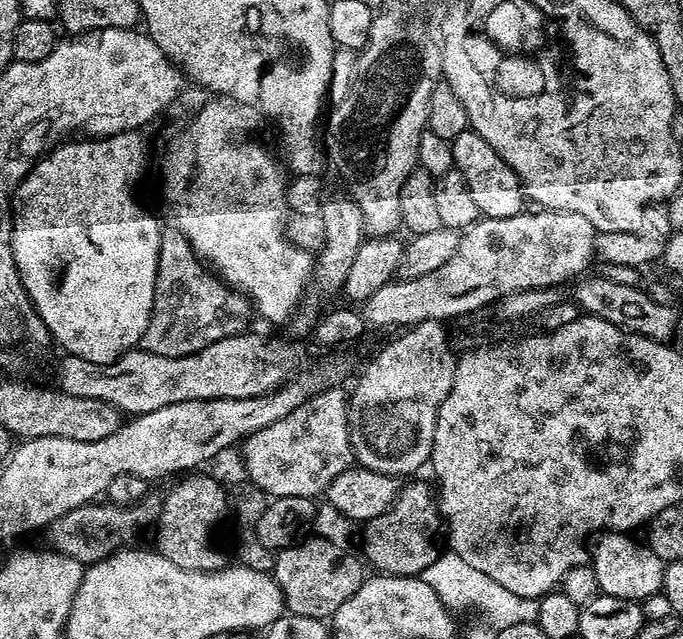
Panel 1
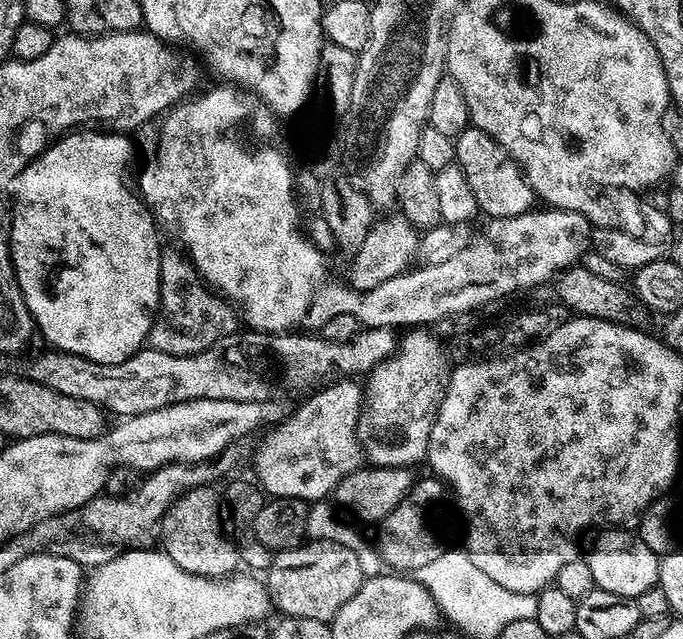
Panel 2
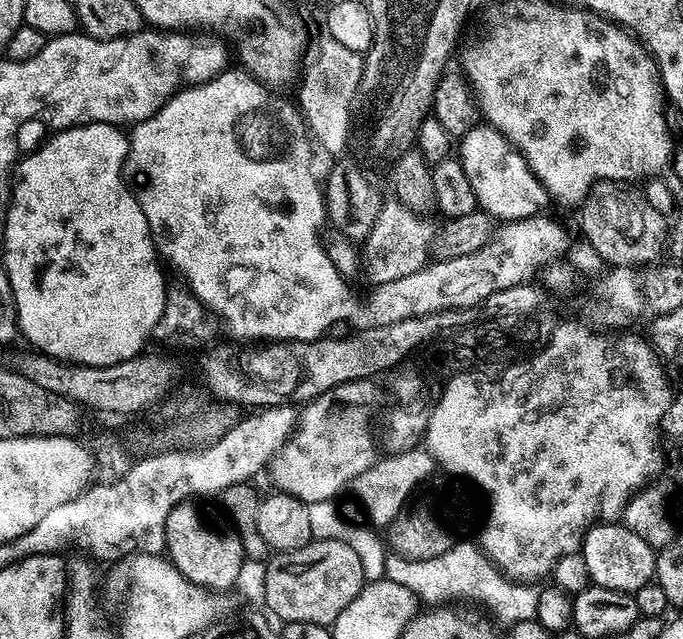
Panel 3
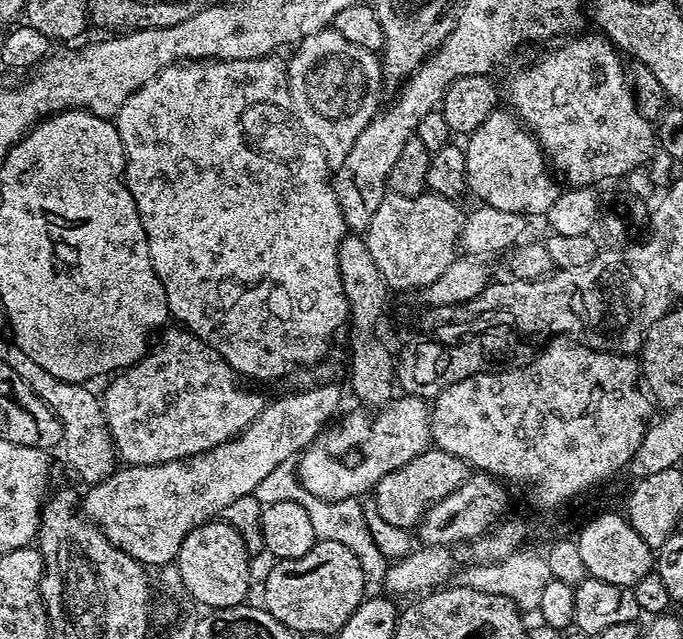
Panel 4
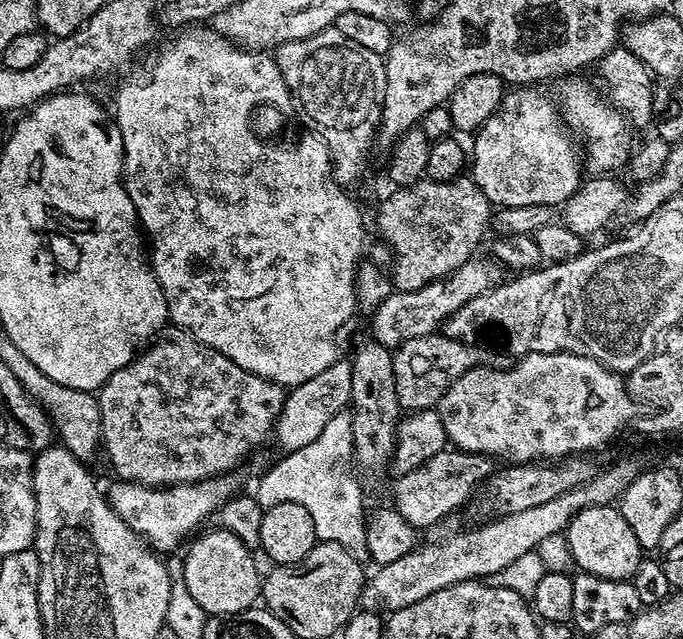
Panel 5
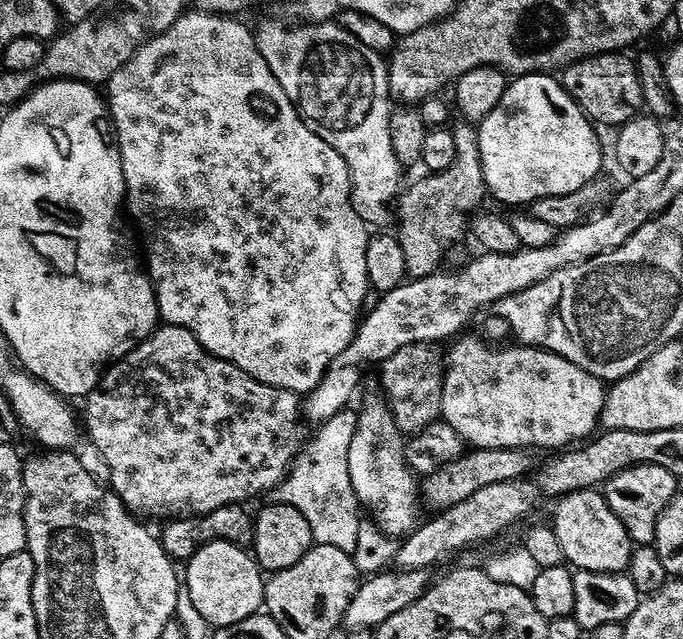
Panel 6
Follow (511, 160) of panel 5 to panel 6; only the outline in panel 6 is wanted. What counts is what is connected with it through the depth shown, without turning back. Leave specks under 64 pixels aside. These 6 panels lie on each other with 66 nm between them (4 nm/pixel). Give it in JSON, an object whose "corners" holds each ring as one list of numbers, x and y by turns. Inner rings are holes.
{"corners":[[531,72,509,79,498,106,494,106,494,110,490,110,490,114,479,121,476,129,487,195,504,204,529,206,536,199,574,194,580,187,593,183,600,172,600,140,596,137,595,130,597,131,593,121,589,120,588,115,555,75]]}

